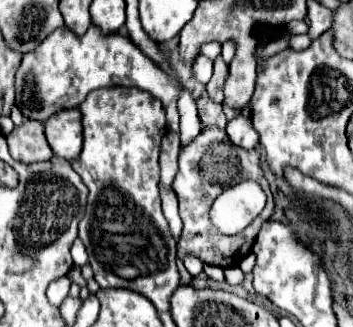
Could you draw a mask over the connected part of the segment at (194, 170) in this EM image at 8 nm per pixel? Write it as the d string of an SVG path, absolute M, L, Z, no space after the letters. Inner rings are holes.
M208 125L200 131L200 135L196 139L192 139L186 147L180 149L178 165L180 165L180 169L172 181L172 189L176 191L178 203L180 203L180 219L184 223L182 235L178 239L178 257L184 259L186 255L194 255L202 263L216 265L216 267L238 265L250 253L250 249L254 245L254 237L258 235L258 227L262 227L262 223L268 221L274 213L272 193L268 189L264 171L260 167L260 151L238 149L230 143L224 129L220 129L216 125ZM242 179L258 181L268 195L268 203L266 203L264 211L254 219L254 223L250 223L250 227L246 227L242 233L222 235L218 229L212 229L212 221L208 217L208 207L226 187L234 185Z

